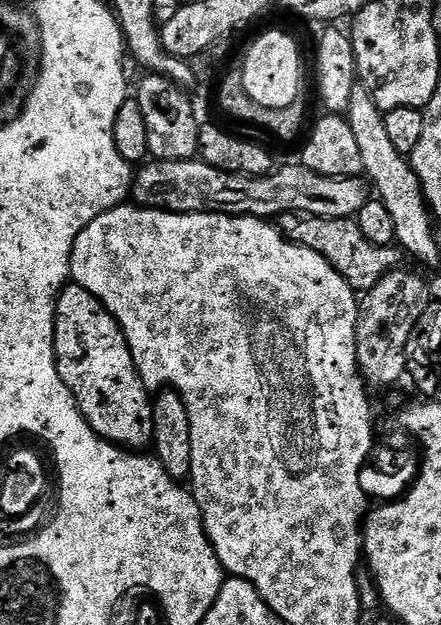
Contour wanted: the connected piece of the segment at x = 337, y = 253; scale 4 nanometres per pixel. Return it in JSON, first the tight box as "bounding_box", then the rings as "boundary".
{"bounding_box":[277,210,400,292],"boundary":[[[294,210],[279,215],[277,225],[291,242],[296,242],[299,246],[308,246],[313,252],[325,256],[345,275],[347,283],[356,292],[372,290],[384,274],[400,265],[400,251],[391,246],[374,246],[365,236],[365,232],[361,232],[355,218],[326,218]]]}

